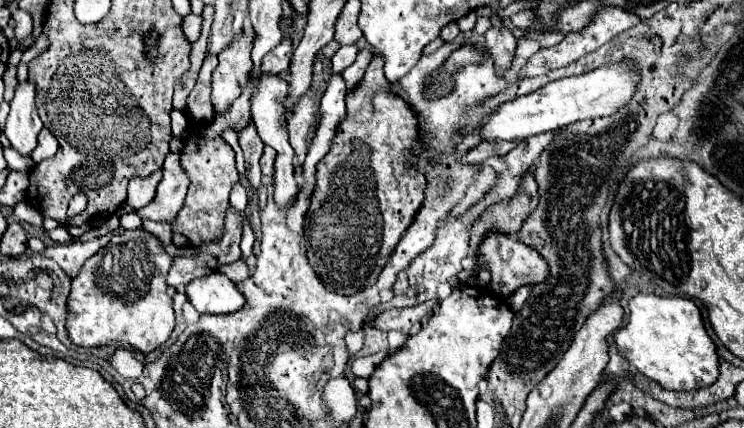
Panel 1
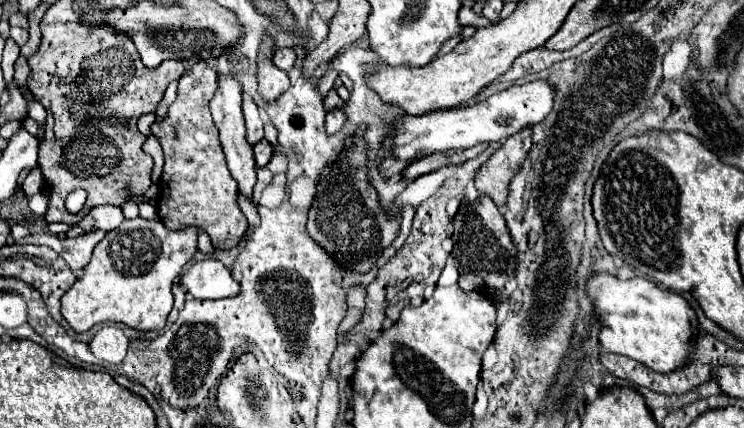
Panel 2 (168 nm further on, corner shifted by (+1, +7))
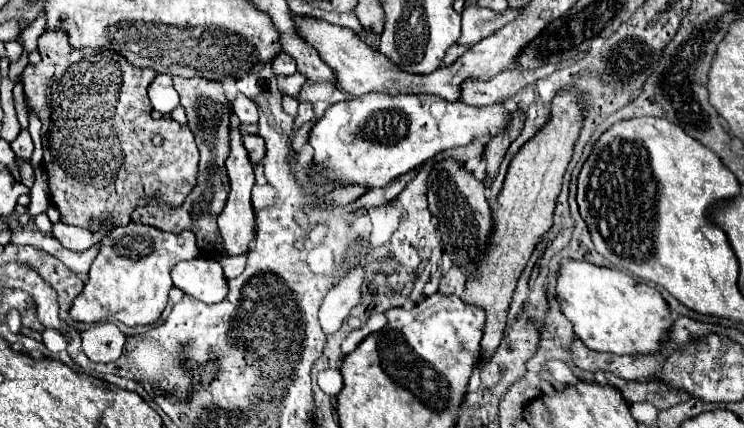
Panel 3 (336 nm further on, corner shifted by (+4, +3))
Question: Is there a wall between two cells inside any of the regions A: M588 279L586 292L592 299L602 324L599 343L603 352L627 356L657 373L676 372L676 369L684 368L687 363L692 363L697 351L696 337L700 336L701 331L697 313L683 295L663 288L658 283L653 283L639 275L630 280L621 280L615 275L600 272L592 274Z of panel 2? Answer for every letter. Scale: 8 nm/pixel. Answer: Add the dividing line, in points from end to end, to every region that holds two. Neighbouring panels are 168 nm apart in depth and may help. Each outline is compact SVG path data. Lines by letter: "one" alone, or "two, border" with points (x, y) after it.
A: one

